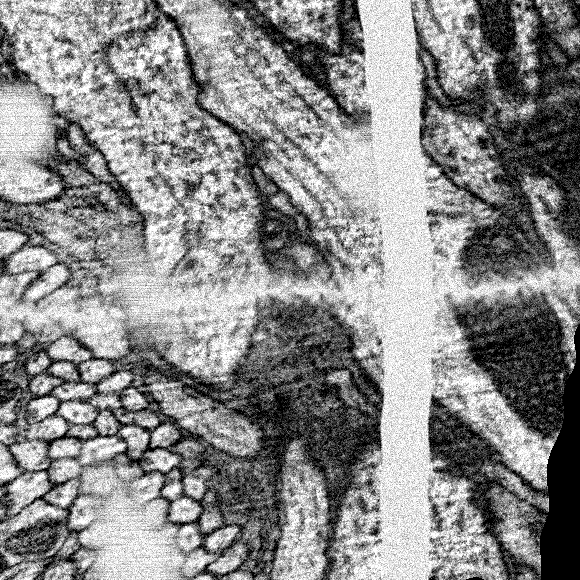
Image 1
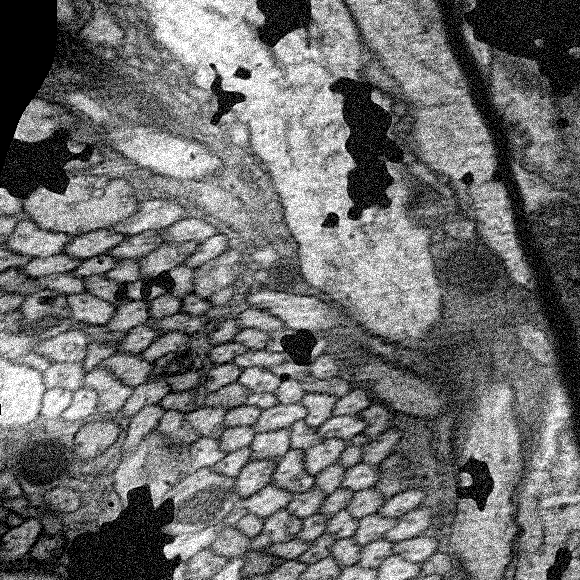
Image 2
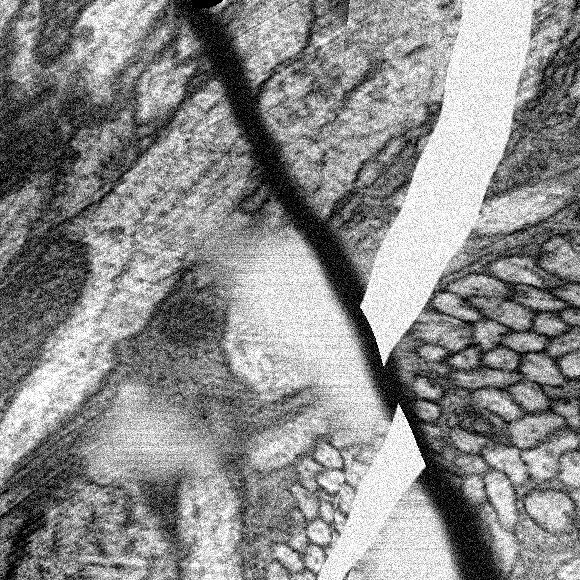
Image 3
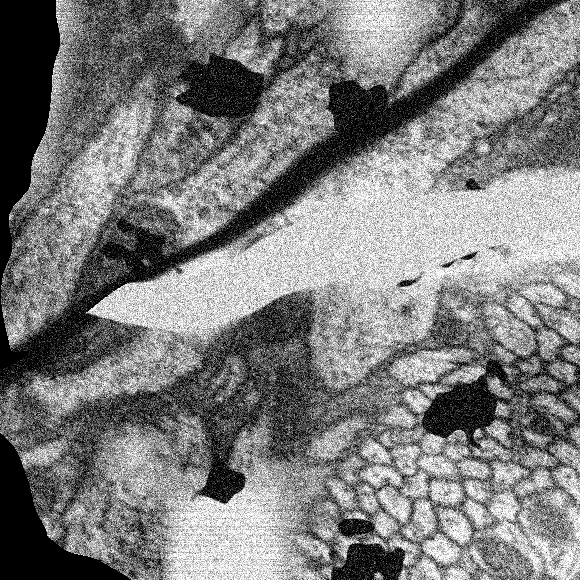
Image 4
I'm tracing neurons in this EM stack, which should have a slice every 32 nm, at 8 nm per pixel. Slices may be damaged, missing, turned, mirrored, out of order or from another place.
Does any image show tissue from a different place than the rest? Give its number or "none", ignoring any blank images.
none

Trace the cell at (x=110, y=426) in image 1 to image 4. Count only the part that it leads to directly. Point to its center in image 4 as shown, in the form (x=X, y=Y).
(x=434, y=442)

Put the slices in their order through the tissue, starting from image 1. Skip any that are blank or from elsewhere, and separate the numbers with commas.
1, 3, 2, 4

